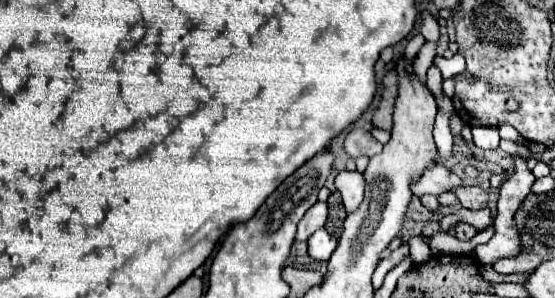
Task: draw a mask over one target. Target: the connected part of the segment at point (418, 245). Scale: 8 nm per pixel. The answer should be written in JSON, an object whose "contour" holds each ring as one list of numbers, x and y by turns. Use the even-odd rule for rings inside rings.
{"contour":[[410,236,408,246,410,246,410,254,412,254,412,258,414,258,414,262,416,262,416,264,422,264,422,262,430,260,432,252,430,252,428,244,426,244,420,236]]}

